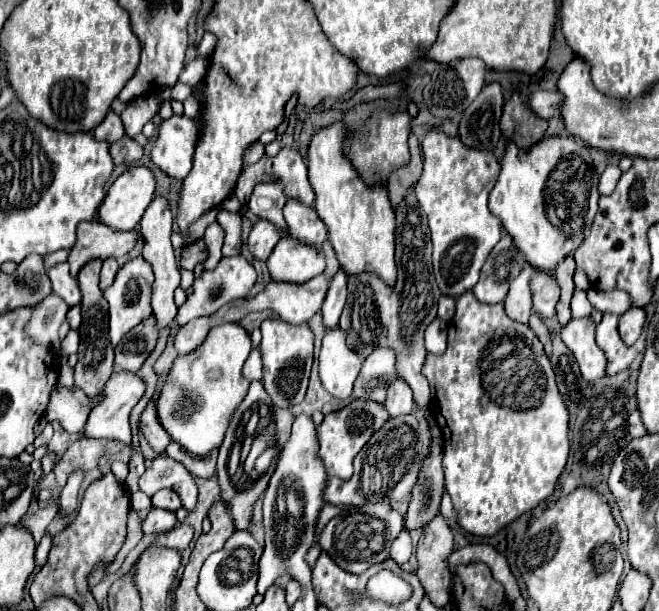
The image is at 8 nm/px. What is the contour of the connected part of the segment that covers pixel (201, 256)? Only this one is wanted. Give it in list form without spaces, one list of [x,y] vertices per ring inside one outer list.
[[[200,241],[198,245],[186,245],[180,251],[180,267],[182,269],[194,269],[194,265],[204,261],[206,257],[208,257],[208,253],[206,253],[204,241]]]

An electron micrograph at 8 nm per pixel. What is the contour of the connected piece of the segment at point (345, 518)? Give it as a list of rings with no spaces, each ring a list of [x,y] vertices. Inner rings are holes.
[[[366,503],[362,507],[344,507],[342,515],[334,517],[320,533],[320,549],[324,553],[328,553],[332,557],[332,561],[336,561],[336,565],[340,565],[344,571],[348,573],[364,573],[368,567],[376,565],[376,563],[382,563],[390,557],[390,545],[392,541],[398,537],[398,533],[402,531],[404,527],[404,517],[394,511],[388,503]]]

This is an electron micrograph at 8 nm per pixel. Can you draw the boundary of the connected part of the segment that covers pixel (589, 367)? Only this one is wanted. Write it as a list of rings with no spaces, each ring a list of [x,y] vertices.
[[[590,317],[572,319],[566,327],[562,327],[562,341],[574,353],[582,377],[588,383],[596,383],[598,379],[606,377],[606,357],[594,341],[594,331],[596,325]]]

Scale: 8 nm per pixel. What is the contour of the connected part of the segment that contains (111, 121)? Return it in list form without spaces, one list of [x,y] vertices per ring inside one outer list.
[[[110,111],[104,121],[94,129],[94,137],[98,141],[106,141],[106,143],[116,143],[124,137],[124,125],[122,125],[122,119],[118,113]]]

